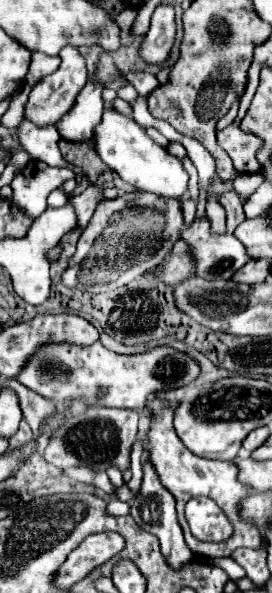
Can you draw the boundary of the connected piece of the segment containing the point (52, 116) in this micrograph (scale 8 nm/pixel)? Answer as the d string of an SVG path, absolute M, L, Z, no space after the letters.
M62 48L60 52L60 58L62 58L62 64L60 68L50 74L50 76L44 76L30 92L30 98L24 106L24 118L30 120L32 124L44 128L44 126L56 126L60 122L60 118L64 116L64 112L68 112L78 96L78 92L84 88L86 80L88 80L88 74L86 74L86 62L84 58L80 56L80 52L76 48Z

